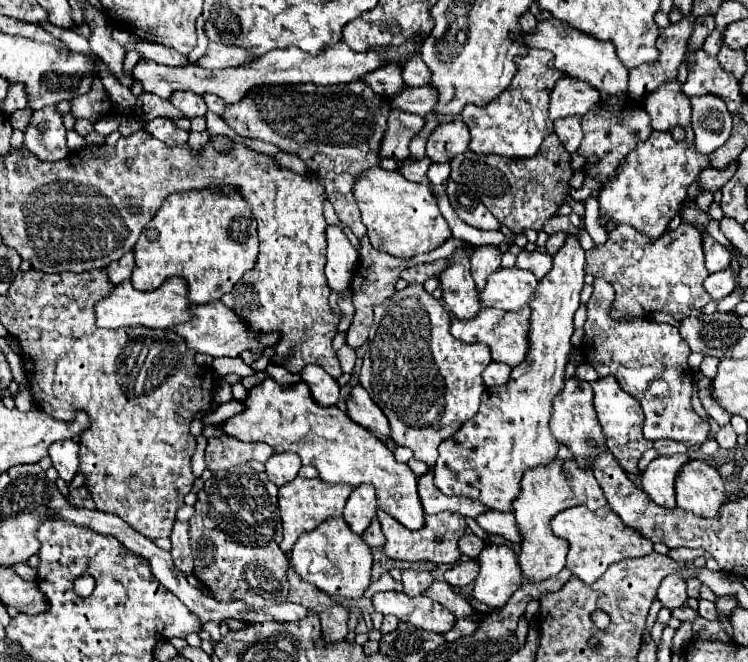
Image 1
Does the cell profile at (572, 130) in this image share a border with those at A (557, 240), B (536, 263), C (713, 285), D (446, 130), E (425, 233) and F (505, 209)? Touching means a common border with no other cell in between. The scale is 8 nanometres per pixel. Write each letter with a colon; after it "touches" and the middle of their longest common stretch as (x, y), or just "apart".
A: apart
B: apart
C: apart
D: apart
E: apart
F: touches (561, 142)

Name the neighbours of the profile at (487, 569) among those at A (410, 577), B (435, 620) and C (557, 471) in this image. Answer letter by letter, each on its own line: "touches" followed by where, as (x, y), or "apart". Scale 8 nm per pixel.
A: apart
B: apart
C: touches (519, 568)

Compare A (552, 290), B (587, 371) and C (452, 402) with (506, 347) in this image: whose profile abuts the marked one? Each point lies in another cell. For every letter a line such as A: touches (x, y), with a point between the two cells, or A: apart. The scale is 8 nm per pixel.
A: touches (527, 340)
B: apart
C: touches (469, 343)

